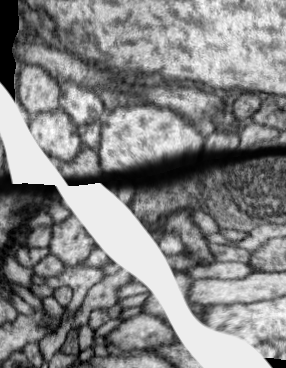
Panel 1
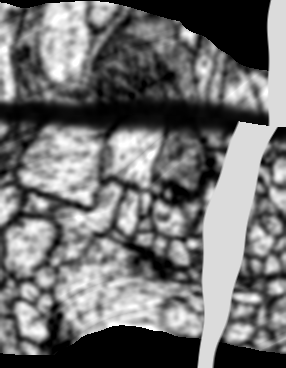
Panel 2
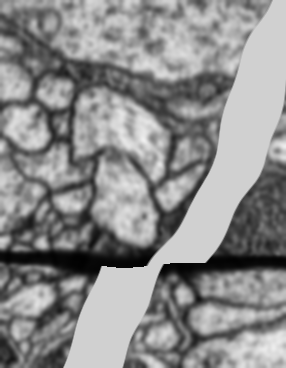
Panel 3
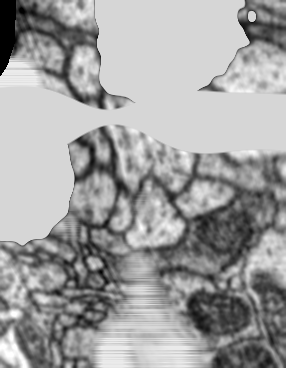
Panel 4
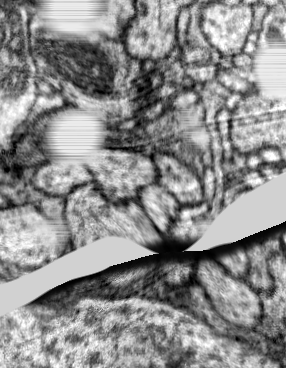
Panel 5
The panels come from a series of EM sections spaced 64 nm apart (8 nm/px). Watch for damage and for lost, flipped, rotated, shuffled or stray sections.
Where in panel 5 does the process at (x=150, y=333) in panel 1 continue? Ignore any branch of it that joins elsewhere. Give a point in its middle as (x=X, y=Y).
(x=227, y=27)

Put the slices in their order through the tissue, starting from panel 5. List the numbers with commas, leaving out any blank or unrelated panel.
5, 4, 3, 2, 1

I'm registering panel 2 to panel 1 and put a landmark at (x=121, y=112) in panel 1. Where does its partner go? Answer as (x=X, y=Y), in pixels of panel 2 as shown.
(x=21, y=172)

